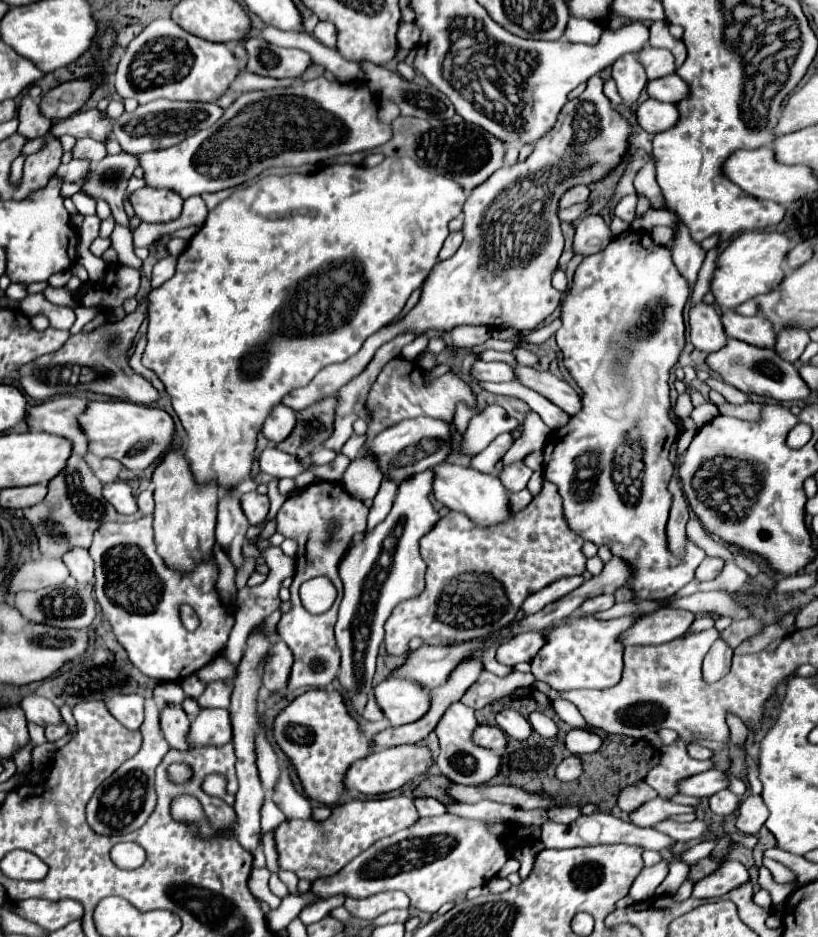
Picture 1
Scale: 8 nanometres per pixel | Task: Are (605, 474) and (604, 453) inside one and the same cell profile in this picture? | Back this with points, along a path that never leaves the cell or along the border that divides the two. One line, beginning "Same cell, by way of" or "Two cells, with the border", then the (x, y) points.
Same cell, by way of (606, 464)

